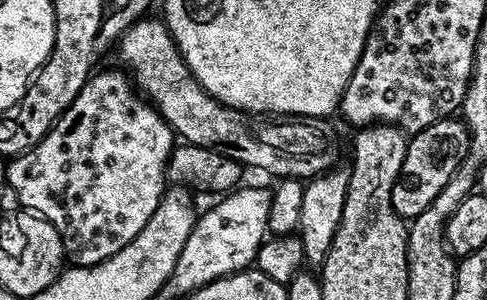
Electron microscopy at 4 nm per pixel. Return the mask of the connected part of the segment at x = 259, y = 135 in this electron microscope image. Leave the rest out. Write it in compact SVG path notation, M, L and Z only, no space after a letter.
M150 19L137 20L117 41L116 49L122 59L121 67L128 73L129 79L170 123L175 137L196 147L213 148L247 169L263 168L274 178L305 182L330 171L339 163L338 136L329 119L320 116L271 118L222 104L202 89L165 23L161 19Z

